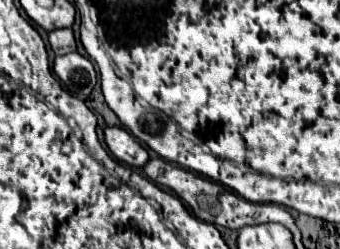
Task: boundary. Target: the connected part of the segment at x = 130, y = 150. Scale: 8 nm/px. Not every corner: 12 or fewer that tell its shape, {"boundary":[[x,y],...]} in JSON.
{"boundary":[[105,128],[105,144],[119,162],[141,168],[147,150],[125,128]]}

